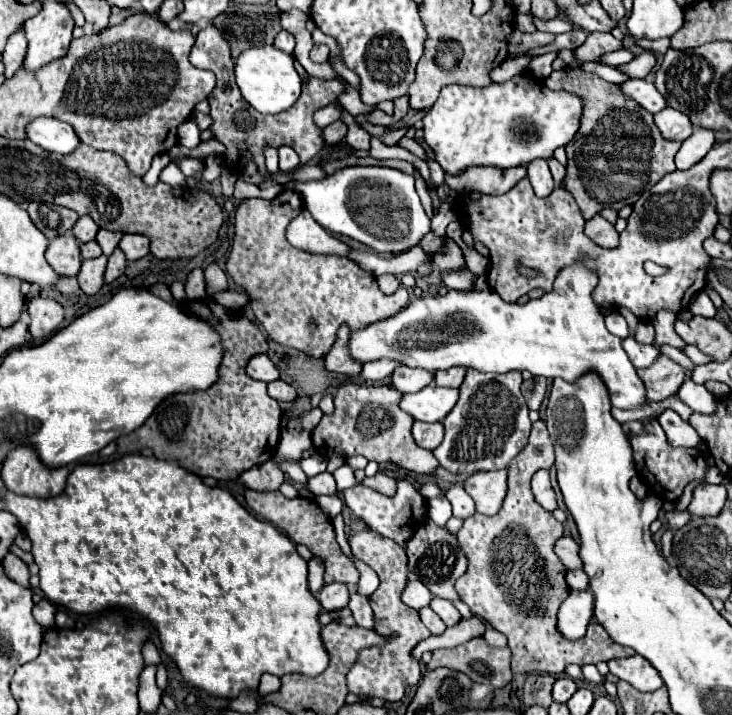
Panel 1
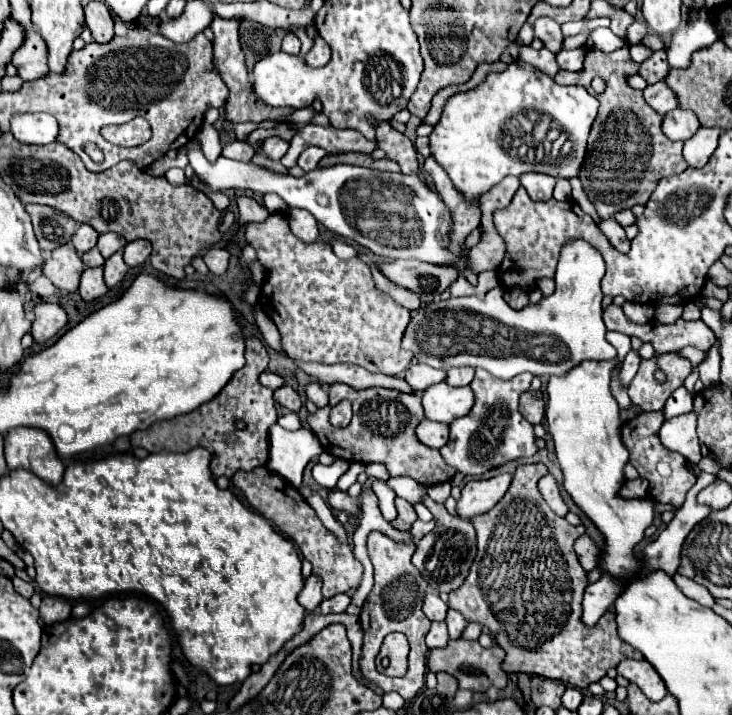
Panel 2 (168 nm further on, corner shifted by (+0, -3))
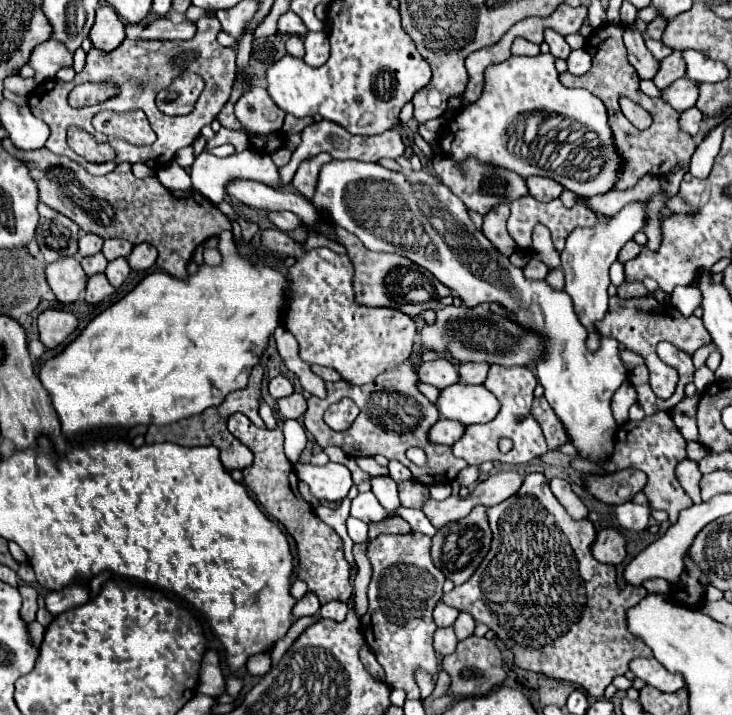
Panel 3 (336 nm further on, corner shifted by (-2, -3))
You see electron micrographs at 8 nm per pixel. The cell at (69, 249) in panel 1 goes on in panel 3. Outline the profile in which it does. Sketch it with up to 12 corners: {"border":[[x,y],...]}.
{"border":[[77,257],[47,265],[47,283],[61,303],[73,303],[87,275]]}

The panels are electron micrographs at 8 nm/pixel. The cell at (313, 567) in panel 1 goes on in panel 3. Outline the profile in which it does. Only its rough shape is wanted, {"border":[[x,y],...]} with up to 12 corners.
{"border":[[315,593],[297,601],[293,615],[317,615],[321,603]]}

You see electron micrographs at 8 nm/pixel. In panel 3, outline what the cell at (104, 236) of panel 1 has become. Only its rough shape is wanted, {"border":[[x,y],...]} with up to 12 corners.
{"border":[[105,239],[107,261],[127,257],[133,245],[125,239]]}

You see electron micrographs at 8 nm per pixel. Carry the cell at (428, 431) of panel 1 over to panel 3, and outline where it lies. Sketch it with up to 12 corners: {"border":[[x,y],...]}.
{"border":[[439,421],[429,429],[429,441],[453,445],[463,435],[459,421]]}

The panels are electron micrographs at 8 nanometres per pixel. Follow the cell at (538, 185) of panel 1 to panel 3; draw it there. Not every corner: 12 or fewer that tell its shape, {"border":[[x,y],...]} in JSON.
{"border":[[527,177],[529,193],[537,201],[551,201],[563,185],[547,177]]}

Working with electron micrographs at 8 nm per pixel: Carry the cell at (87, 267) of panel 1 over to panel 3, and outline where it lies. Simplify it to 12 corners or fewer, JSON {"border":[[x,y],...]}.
{"border":[[105,273],[91,275],[85,301],[99,303],[115,289]]}

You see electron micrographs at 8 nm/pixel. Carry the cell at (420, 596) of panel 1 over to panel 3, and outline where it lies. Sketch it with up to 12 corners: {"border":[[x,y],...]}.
{"border":[[443,601],[435,605],[433,619],[437,627],[453,625],[459,611]]}

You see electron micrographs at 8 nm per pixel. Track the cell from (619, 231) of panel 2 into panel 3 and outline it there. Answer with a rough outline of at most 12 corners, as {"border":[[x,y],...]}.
{"border":[[631,239],[621,247],[619,261],[635,259],[639,245]]}

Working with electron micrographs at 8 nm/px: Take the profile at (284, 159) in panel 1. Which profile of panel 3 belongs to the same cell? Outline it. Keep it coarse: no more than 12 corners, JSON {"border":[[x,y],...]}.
{"border":[[327,121],[301,131],[291,161],[279,169],[291,183],[303,159],[379,161],[403,155],[397,129],[363,137]]}

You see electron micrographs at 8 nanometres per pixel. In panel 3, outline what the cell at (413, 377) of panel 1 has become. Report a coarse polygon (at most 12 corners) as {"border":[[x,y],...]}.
{"border":[[447,359],[421,363],[419,381],[437,389],[459,381]]}

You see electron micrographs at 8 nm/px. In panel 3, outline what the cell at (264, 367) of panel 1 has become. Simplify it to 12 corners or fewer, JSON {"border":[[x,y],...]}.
{"border":[[277,375],[269,381],[273,399],[287,397],[293,385],[287,377]]}

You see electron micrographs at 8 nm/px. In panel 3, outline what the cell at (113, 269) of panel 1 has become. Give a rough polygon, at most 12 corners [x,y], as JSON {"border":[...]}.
{"border":[[119,257],[107,265],[105,275],[113,287],[127,279],[127,259]]}

